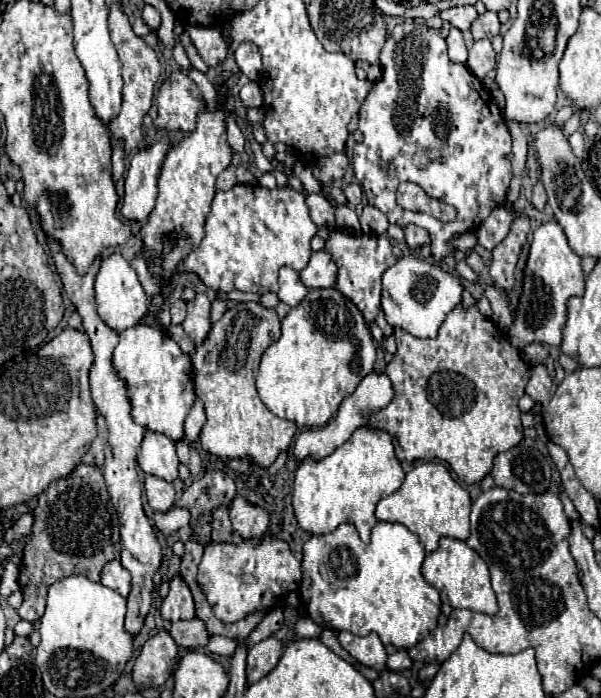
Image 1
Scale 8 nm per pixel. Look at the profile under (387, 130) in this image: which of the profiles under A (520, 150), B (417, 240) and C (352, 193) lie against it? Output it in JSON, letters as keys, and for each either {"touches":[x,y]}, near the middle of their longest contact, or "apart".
{"A":{"touches":[511,148]},"B":{"touches":[420,227]},"C":{"touches":[361,189]}}

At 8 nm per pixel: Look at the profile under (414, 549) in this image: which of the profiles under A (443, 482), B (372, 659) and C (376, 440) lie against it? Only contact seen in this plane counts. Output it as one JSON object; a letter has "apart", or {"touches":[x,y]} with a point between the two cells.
{"A":{"touches":[408,529]},"B":{"touches":[364,635]},"C":{"touches":[355,528]}}

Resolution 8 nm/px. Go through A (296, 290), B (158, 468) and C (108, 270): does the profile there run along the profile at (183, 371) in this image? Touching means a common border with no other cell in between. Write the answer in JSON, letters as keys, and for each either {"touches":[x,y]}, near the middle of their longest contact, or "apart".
{"A":"apart","B":{"touches":[163,434]},"C":{"touches":[130,327]}}

